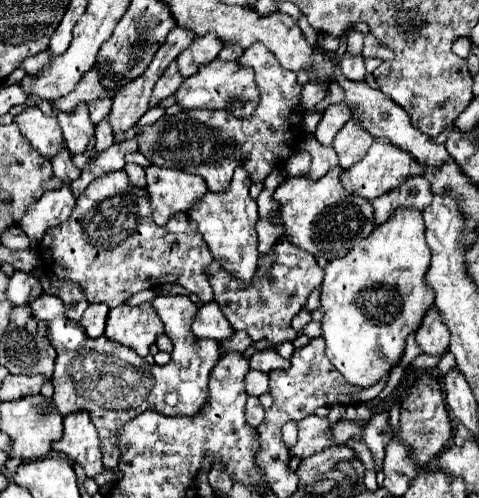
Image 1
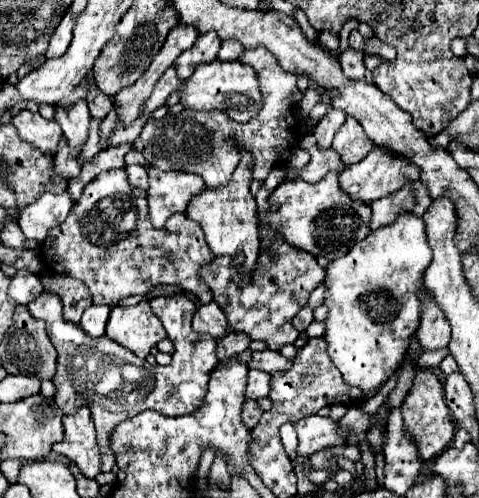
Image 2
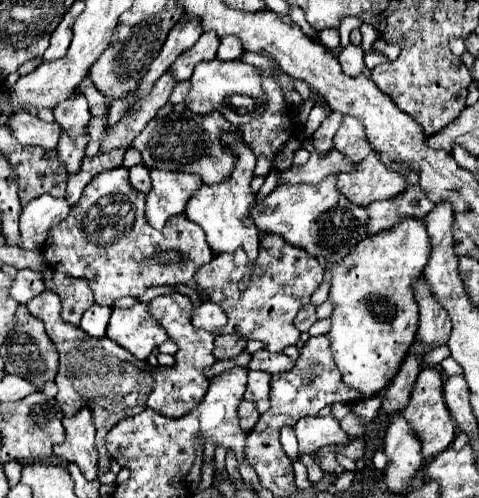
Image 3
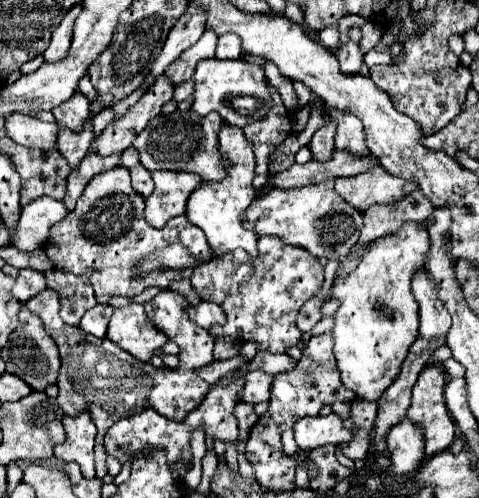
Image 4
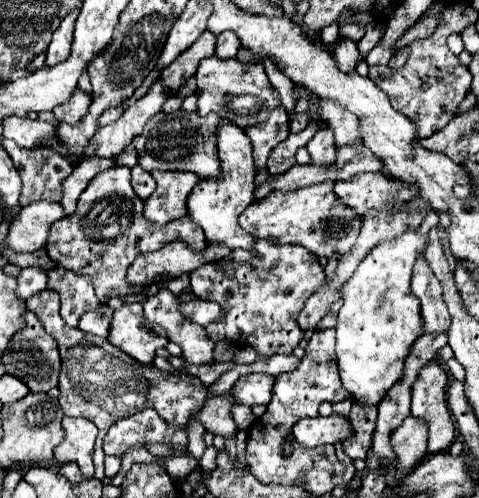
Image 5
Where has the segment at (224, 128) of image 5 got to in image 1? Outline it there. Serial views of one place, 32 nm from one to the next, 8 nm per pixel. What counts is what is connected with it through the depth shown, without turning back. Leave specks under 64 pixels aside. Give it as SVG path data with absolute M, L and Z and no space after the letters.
M240 166L236 168L232 182L228 186L228 192L224 194L208 194L192 212L188 212L188 218L198 226L198 232L202 234L204 242L208 244L208 250L212 252L214 260L222 264L222 268L238 278L242 284L250 284L252 276L256 274L258 268L258 250L256 250L256 230L254 224L258 220L258 206L250 198L248 188L250 188L250 176L248 172Z

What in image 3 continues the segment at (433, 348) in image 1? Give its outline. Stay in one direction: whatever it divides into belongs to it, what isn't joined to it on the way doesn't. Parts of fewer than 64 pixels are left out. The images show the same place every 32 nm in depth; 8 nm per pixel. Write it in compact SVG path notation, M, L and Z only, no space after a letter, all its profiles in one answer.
M424 278L416 282L416 300L420 304L420 328L416 338L430 348L446 346L450 336L450 320L444 308L436 304L436 298L432 296L432 292L428 292Z

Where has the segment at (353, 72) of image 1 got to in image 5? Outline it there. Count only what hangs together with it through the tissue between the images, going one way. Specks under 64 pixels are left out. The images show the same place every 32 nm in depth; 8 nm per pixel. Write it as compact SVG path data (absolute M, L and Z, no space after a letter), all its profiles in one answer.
M340 40L334 48L334 56L342 72L354 72L356 66L362 62L362 54L358 52L356 42L352 40Z

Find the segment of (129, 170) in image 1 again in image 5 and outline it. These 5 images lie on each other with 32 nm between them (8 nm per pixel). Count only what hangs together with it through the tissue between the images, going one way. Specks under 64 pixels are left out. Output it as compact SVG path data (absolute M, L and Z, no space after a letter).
M134 166L132 168L132 188L134 188L134 192L138 192L138 196L142 200L146 200L154 192L154 180L148 172L144 172L144 168Z

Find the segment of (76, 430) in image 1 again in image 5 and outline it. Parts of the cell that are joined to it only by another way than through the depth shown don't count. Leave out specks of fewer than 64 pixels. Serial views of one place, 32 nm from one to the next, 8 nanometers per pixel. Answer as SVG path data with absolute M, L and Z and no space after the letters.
M64 416L62 428L66 438L62 444L54 448L54 458L58 462L76 462L84 478L94 478L94 440L98 436L98 428L88 418L68 418Z

